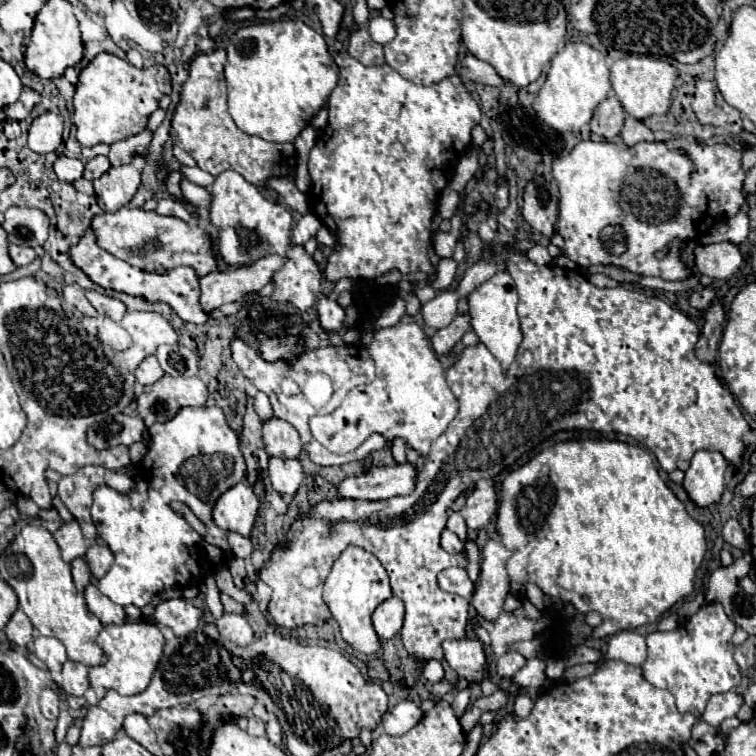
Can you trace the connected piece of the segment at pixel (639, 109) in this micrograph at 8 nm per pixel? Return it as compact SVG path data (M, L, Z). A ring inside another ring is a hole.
M627 54L611 66L609 80L623 110L635 120L645 120L649 116L665 116L669 112L677 70L661 58L653 58L647 54Z

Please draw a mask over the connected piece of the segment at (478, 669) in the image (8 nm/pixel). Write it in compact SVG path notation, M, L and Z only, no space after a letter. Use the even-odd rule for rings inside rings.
M445 640L443 654L449 666L469 682L481 682L487 676L485 652L479 640Z

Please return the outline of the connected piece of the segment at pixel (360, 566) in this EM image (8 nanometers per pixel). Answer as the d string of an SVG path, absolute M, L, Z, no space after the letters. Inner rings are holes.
M347 548L333 564L329 578L325 580L323 586L323 600L331 610L333 620L339 624L341 638L361 654L375 654L381 648L381 640L373 628L371 614L375 608L391 598L391 586L389 586L389 576L381 562L371 554L361 548Z

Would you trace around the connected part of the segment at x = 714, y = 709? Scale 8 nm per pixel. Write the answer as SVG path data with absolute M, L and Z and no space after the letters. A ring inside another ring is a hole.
M725 692L725 694L711 696L701 718L711 726L719 726L725 718L733 718L739 712L741 704L743 704L743 698L737 692Z

